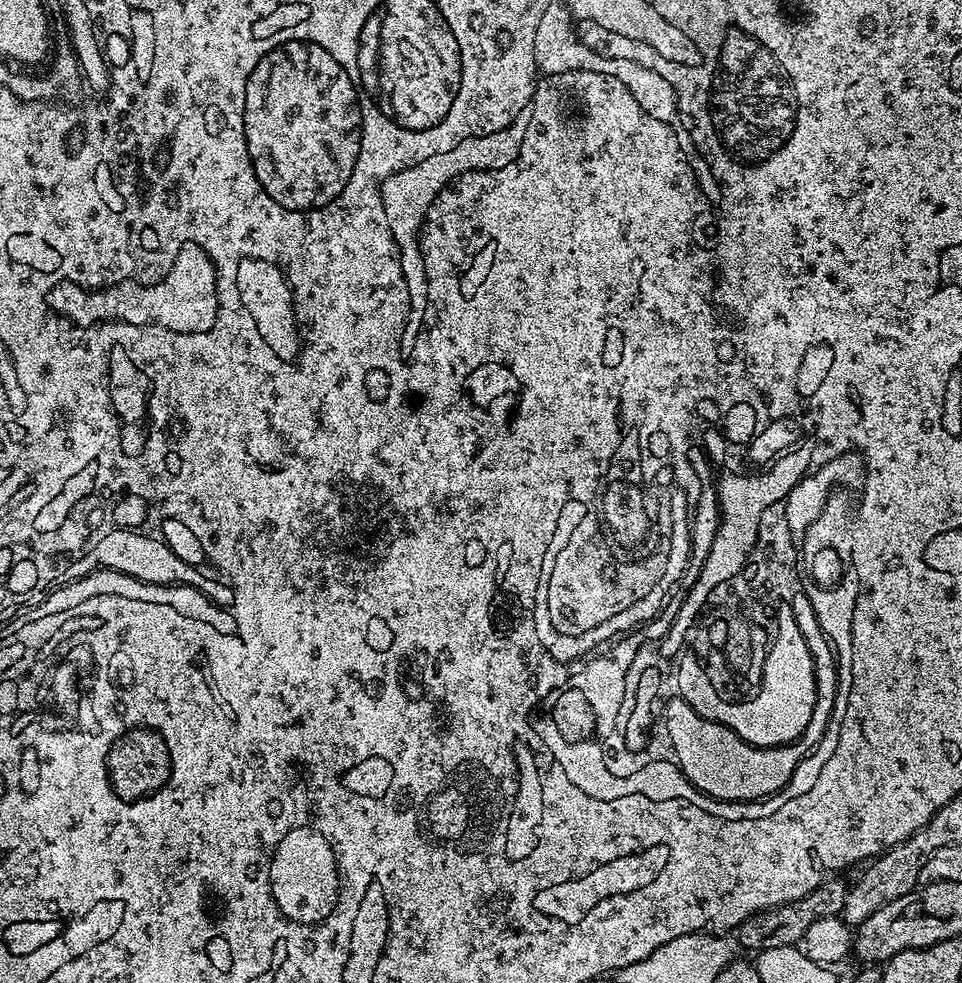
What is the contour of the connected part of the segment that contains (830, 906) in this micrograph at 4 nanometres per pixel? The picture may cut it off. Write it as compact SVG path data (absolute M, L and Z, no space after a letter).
M828 878L820 883L806 898L796 900L793 904L783 904L780 908L769 908L767 912L759 912L757 916L751 916L746 922L742 922L734 929L734 940L737 945L744 948L790 948L799 945L810 926L825 919L827 916L839 917L844 911L846 894L849 885L843 884L840 878Z

